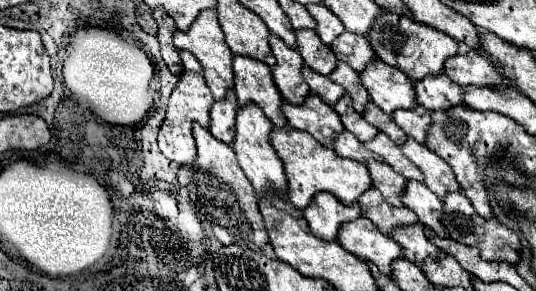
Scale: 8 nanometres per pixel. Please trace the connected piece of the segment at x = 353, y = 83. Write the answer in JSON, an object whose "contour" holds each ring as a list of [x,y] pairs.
{"contour":[[[339,62],[337,68],[329,74],[329,78],[331,78],[333,82],[341,84],[341,86],[345,88],[345,92],[351,96],[353,108],[355,108],[357,112],[363,112],[365,104],[369,102],[369,96],[367,96],[367,90],[363,88],[363,84],[359,82],[359,74],[357,74],[353,68],[349,68],[349,64]]]}

